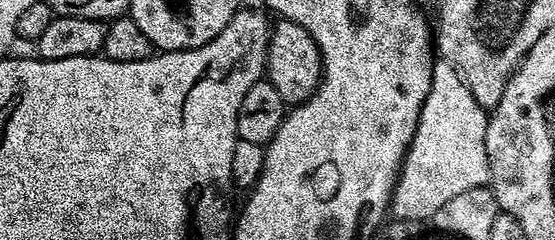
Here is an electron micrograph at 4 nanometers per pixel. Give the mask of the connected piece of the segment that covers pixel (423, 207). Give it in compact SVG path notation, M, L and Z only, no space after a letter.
M436 57L431 91L419 113L417 132L391 195L389 210L396 219L426 223L453 196L490 183L489 156L485 152L488 117L488 111L477 102L462 74L449 60Z

